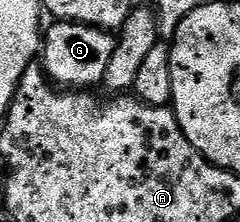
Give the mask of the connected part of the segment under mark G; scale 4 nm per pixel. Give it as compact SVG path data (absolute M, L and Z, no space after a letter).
M55 21L54 26L45 27L44 37L40 42L40 65L46 71L46 77L62 88L94 88L101 83L104 72L108 68L108 60L112 60L115 35L99 26L89 26L83 22Z

